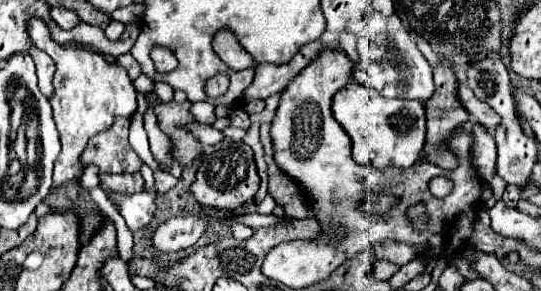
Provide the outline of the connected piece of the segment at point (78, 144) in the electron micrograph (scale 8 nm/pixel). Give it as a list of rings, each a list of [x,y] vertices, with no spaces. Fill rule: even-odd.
[[[32,17],[28,19],[28,35],[30,39],[34,41],[34,45],[38,49],[42,49],[44,53],[48,53],[52,57],[52,61],[56,63],[56,73],[54,73],[54,79],[52,79],[52,85],[54,85],[54,93],[50,97],[50,105],[52,105],[52,111],[54,111],[54,121],[58,125],[58,131],[60,131],[60,143],[62,143],[62,151],[54,163],[54,183],[52,183],[52,191],[60,189],[62,185],[66,183],[78,183],[80,181],[80,169],[78,169],[78,157],[82,155],[86,143],[90,137],[94,137],[100,132],[106,131],[110,128],[116,119],[116,115],[120,117],[132,117],[132,113],[136,111],[136,89],[132,85],[132,79],[128,77],[126,69],[118,67],[116,63],[110,63],[108,59],[102,57],[102,53],[98,51],[90,51],[88,47],[80,47],[80,45],[60,45],[56,43],[52,37],[50,37],[50,29],[48,25],[38,19],[38,17]]]

